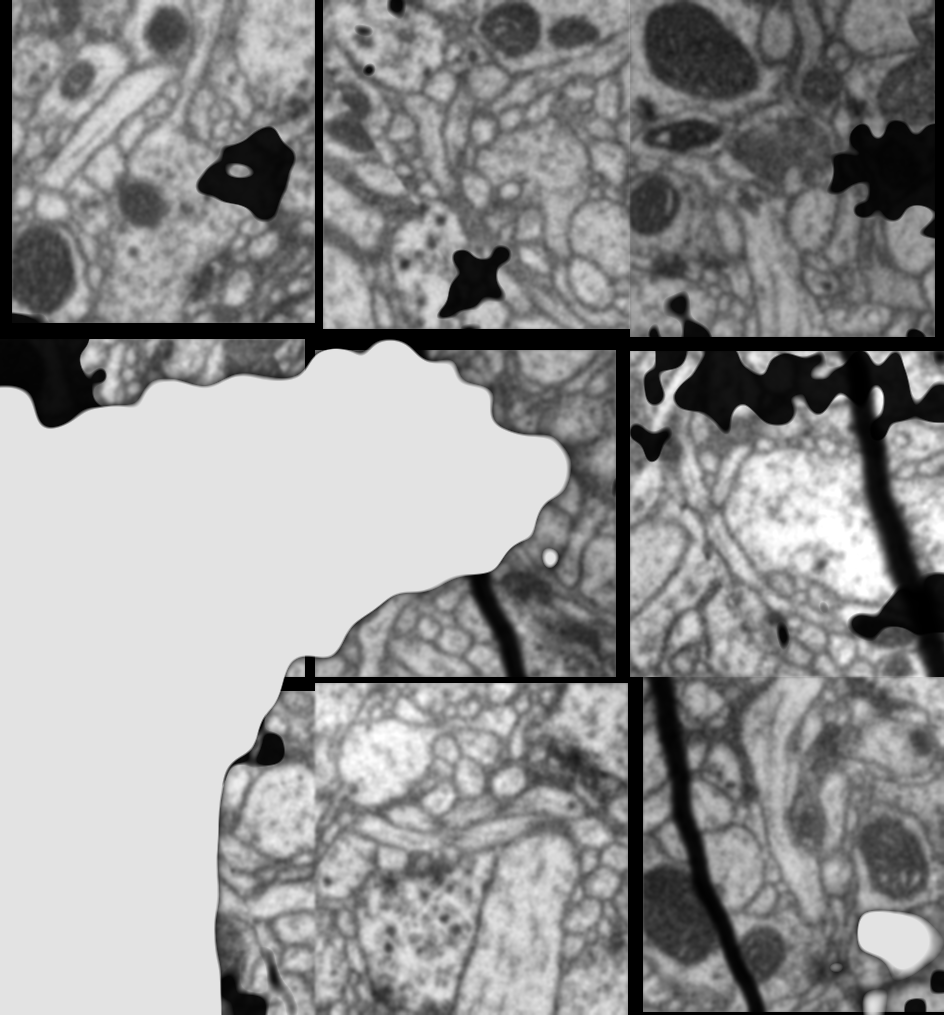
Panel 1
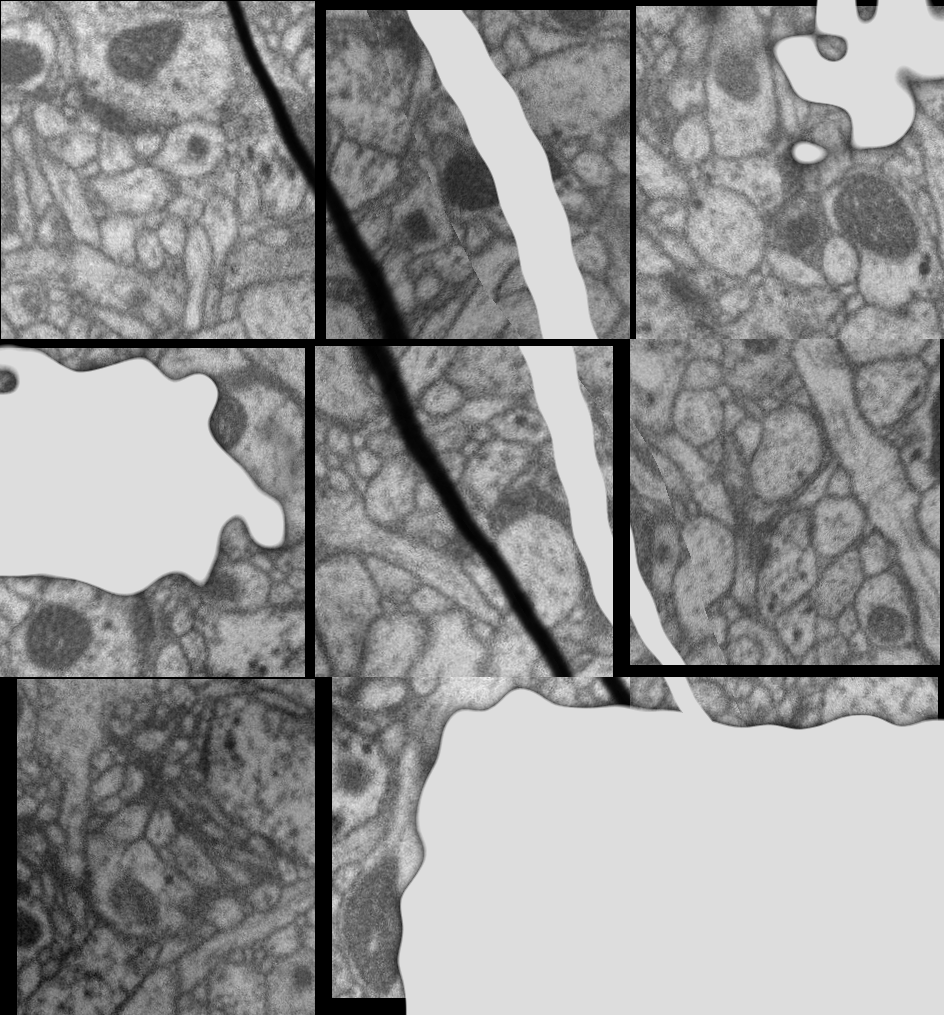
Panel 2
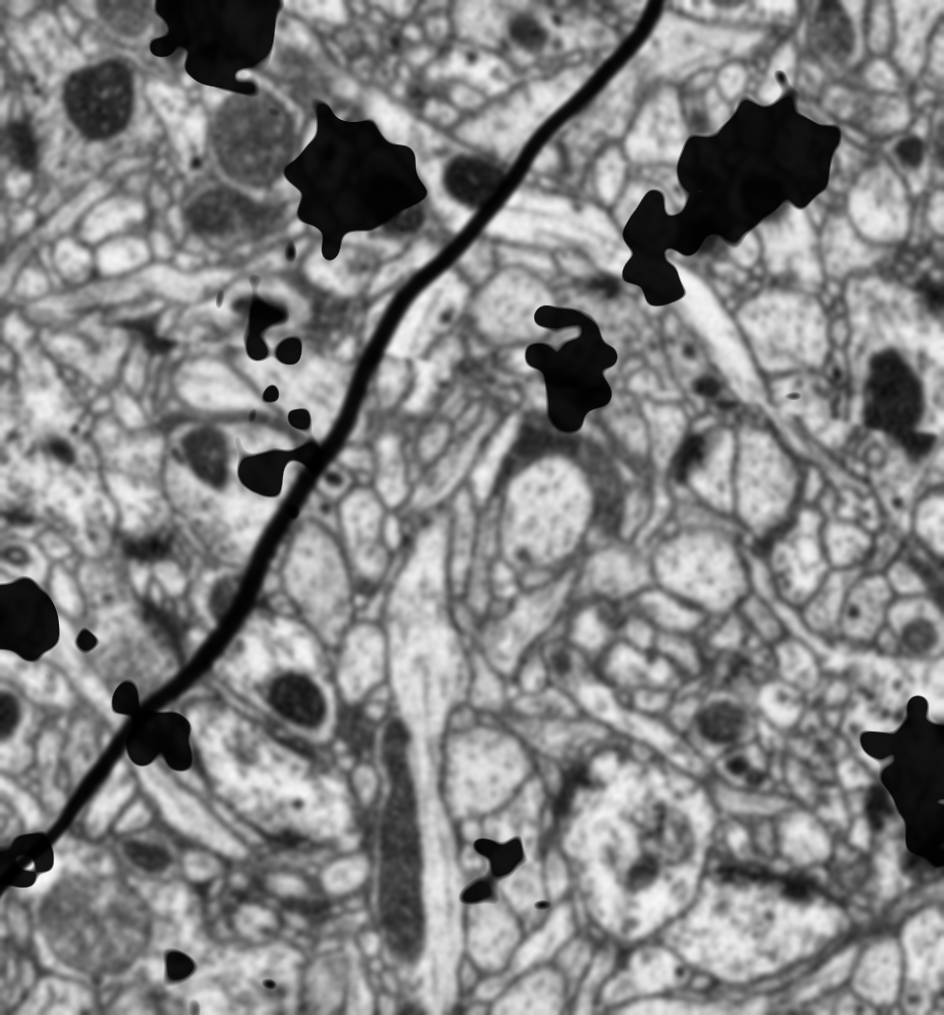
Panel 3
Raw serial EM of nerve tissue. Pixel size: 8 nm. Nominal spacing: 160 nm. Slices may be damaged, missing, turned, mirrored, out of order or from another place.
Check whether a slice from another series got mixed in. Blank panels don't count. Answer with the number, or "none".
none

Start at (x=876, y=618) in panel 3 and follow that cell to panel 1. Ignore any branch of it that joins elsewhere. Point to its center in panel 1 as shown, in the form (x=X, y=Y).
(x=544, y=534)

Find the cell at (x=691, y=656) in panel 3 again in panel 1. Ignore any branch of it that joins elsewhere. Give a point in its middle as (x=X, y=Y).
(x=473, y=614)

